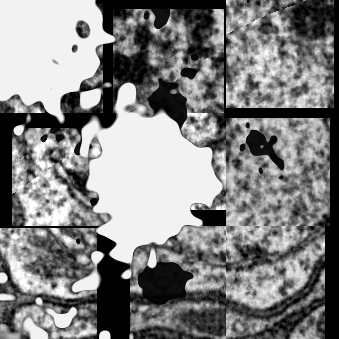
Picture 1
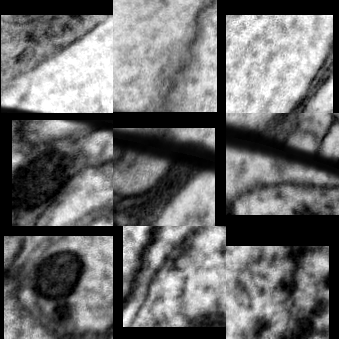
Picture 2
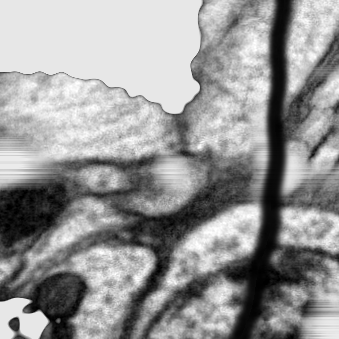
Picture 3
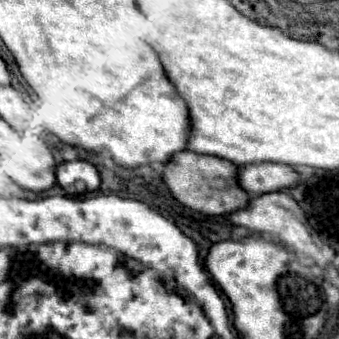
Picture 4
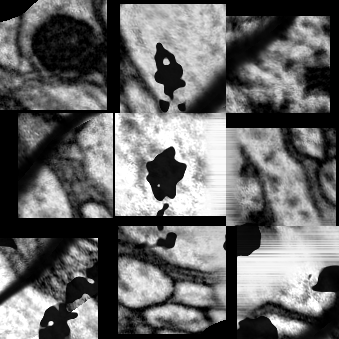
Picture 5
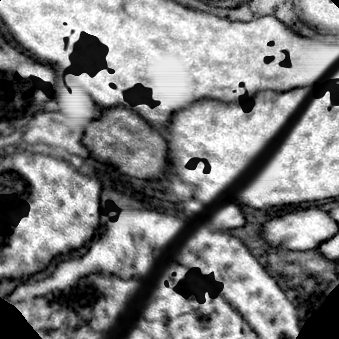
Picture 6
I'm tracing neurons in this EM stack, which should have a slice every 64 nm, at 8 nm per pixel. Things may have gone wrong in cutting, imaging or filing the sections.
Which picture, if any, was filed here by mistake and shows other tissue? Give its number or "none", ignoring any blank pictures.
1

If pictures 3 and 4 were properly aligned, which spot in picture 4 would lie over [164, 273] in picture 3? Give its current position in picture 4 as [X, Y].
[198, 271]

